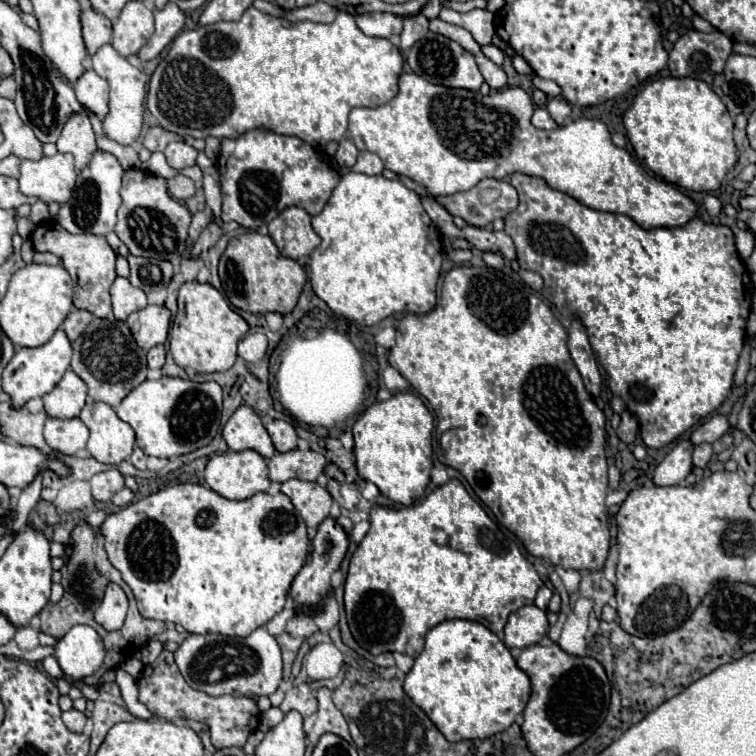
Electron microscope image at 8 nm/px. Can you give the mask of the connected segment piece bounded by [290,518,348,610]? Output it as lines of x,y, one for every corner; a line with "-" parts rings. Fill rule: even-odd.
326,518
318,526
318,534
312,540
312,550
310,550
302,570
294,578
294,584
290,590
290,596
294,598
296,610
302,610
304,606
314,606
314,604
322,602
322,598
330,590
330,576
340,568
340,564
346,556
346,550
348,550
348,534
344,532
344,528
334,518

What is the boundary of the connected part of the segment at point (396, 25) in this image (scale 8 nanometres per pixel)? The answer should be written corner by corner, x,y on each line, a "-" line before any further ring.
384,12
356,16
356,24
364,34
378,36
378,38
390,38
402,32
402,18

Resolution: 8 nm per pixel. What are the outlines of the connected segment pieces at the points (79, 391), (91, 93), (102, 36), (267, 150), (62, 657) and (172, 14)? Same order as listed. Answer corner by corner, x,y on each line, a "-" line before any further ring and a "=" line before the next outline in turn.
68,370
56,388
44,394
44,408
54,418
76,418
86,402
86,384
80,376
=
88,68
74,84
74,92
78,102
92,110
98,118
108,114
108,82
100,78
92,68
=
84,10
82,12
82,32
84,32
88,54
92,56
102,44
112,40
112,22
94,10
=
254,128
236,138
224,138
216,168
222,184
220,218
224,222
234,220
250,230
268,224
288,206
304,208
310,216
320,214
340,182
340,174
310,144
268,128
=
78,624
58,640
54,656
68,678
82,680
102,666
104,642
92,626
=
166,4
162,10
154,10
156,16
156,32
148,40
148,44
140,50
140,60
154,60
164,52
164,48
182,32
186,24
186,14
176,8
176,4

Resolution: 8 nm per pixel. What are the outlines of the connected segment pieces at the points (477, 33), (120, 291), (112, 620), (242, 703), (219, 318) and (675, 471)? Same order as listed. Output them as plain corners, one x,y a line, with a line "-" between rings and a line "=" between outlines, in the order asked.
442,6
440,18
448,24
456,24
456,26
466,28
478,44
492,44
492,36
494,36
494,14
492,12
474,8
466,14
460,14
452,8
=
116,278
112,288
112,312
118,320
126,320
132,312
142,310
146,306
146,294
140,288
134,288
128,278
=
110,584
106,588
104,600
102,600
100,608
96,610
94,618
106,630
120,630
124,624
124,618
126,618
126,610
128,610
128,598
126,598
124,590
118,584
=
166,650
156,658
156,662
144,668
142,676
138,678
138,690
140,690
140,702
146,704
148,710
156,716
162,716
166,720
188,718
188,720
204,722
212,732
212,744
216,746
216,750
228,748
228,746
242,748
246,744
246,738
250,736
252,730
256,730
260,720
260,708
254,698
248,698
248,696
212,698
204,692
196,692
194,688
190,688
180,676
176,662
172,658
172,652
166,652
=
186,282
178,292
178,314
170,330
170,352
174,362
196,372
226,372
236,360
238,340
248,334
246,320
236,314
226,298
210,284
=
680,440
666,458
654,470
656,486
676,486
680,484
692,470
692,448
690,440

